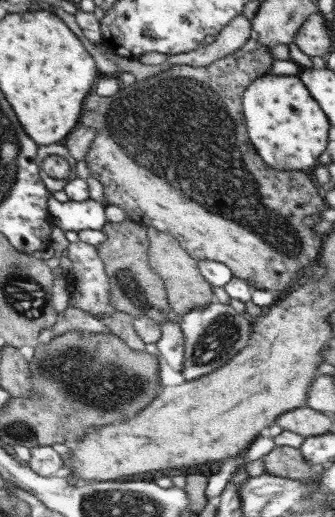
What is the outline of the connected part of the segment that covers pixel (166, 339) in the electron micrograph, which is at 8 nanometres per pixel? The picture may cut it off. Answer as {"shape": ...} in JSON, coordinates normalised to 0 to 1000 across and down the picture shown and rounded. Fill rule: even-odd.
{"shape":[[[487,619],[478,627],[487,648],[481,658],[466,663],[481,691],[487,691],[510,714],[543,723],[552,700],[552,654],[540,621]]]}

